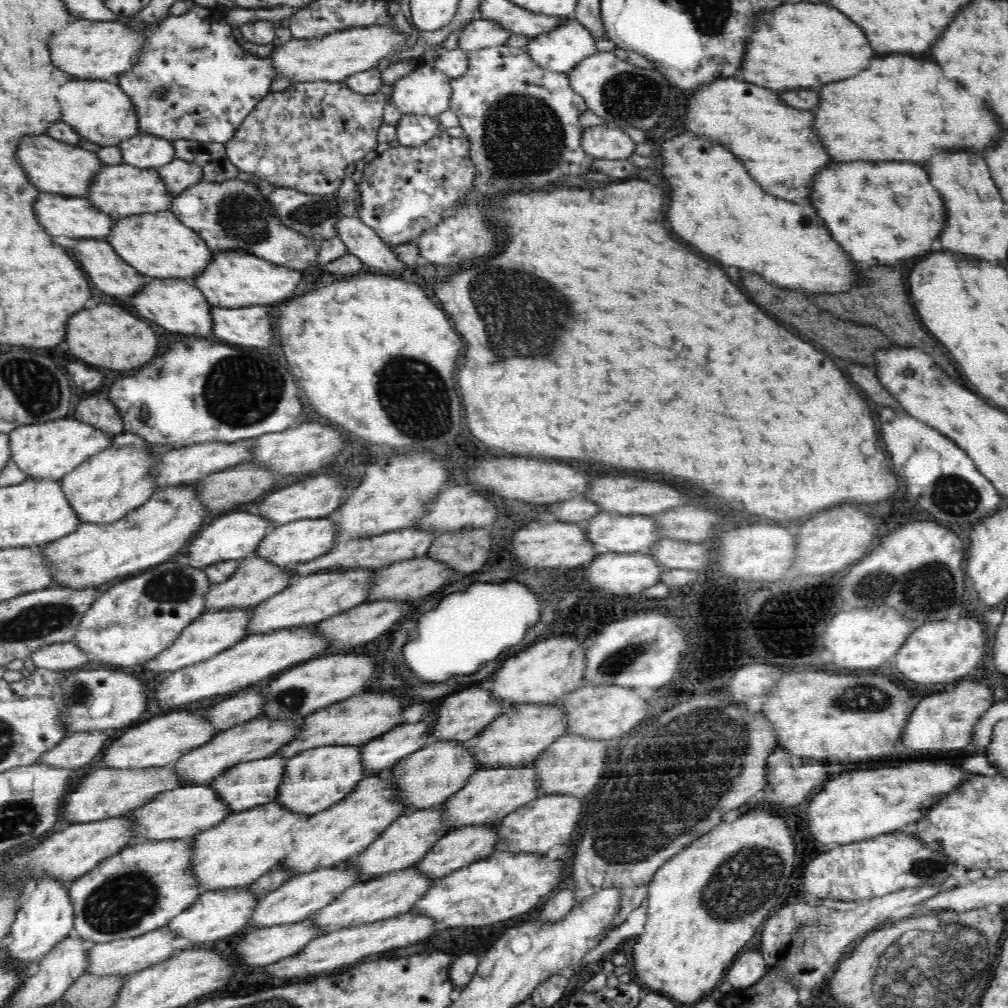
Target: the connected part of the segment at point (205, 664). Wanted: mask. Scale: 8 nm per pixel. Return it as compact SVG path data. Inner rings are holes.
M304 626L276 631L270 635L248 635L211 659L172 672L172 676L168 676L164 682L153 686L154 698L160 708L170 710L170 708L196 704L210 696L228 694L232 690L242 690L242 688L248 688L250 684L256 684L276 674L278 670L286 670L292 664L312 658L314 654L322 652L322 646L324 646L322 639L314 638L314 635L310 634L309 627Z

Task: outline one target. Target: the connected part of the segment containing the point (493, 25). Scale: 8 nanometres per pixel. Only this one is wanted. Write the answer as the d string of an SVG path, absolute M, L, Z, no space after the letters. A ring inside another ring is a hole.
M480 18L469 21L459 38L462 50L486 48L487 45L506 44L512 31L491 18Z

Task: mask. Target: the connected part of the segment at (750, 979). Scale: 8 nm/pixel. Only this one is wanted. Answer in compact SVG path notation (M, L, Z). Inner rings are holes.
M746 950L743 955L735 958L726 978L734 989L740 989L743 992L744 989L762 980L766 974L767 962L761 951Z

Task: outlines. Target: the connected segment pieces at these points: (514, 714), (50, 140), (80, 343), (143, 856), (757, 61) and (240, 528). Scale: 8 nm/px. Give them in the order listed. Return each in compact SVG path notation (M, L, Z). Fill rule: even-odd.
M560 704L548 708L520 707L502 712L465 744L464 751L471 756L472 764L475 764L474 772L531 765L540 753L563 734L559 706Z
M49 134L40 136L38 140L26 140L26 144L22 144L21 161L28 168L30 180L42 192L72 197L92 195L97 176L108 167L98 153L56 140Z
M100 304L92 310L82 310L74 314L70 320L70 336L66 338L66 342L70 350L86 364L106 366L114 372L138 370L144 364L148 364L156 356L156 350L158 350L158 336L146 322L110 304Z
M190 841L132 842L76 879L67 890L74 913L75 936L104 944L166 929L170 920L184 912L199 895L194 883L190 883L190 875L186 875Z
M785 2L778 12L770 12L762 24L757 24L758 32L751 36L746 56L746 82L786 92L842 82L870 68L876 52L862 28L838 8L826 4Z
M246 511L230 512L208 519L200 529L192 536L193 540L188 546L186 556L190 558L187 566L194 570L204 571L213 564L222 561L236 561L243 558L248 552L254 552L258 542L269 532L271 527L268 522L258 516L251 515Z

